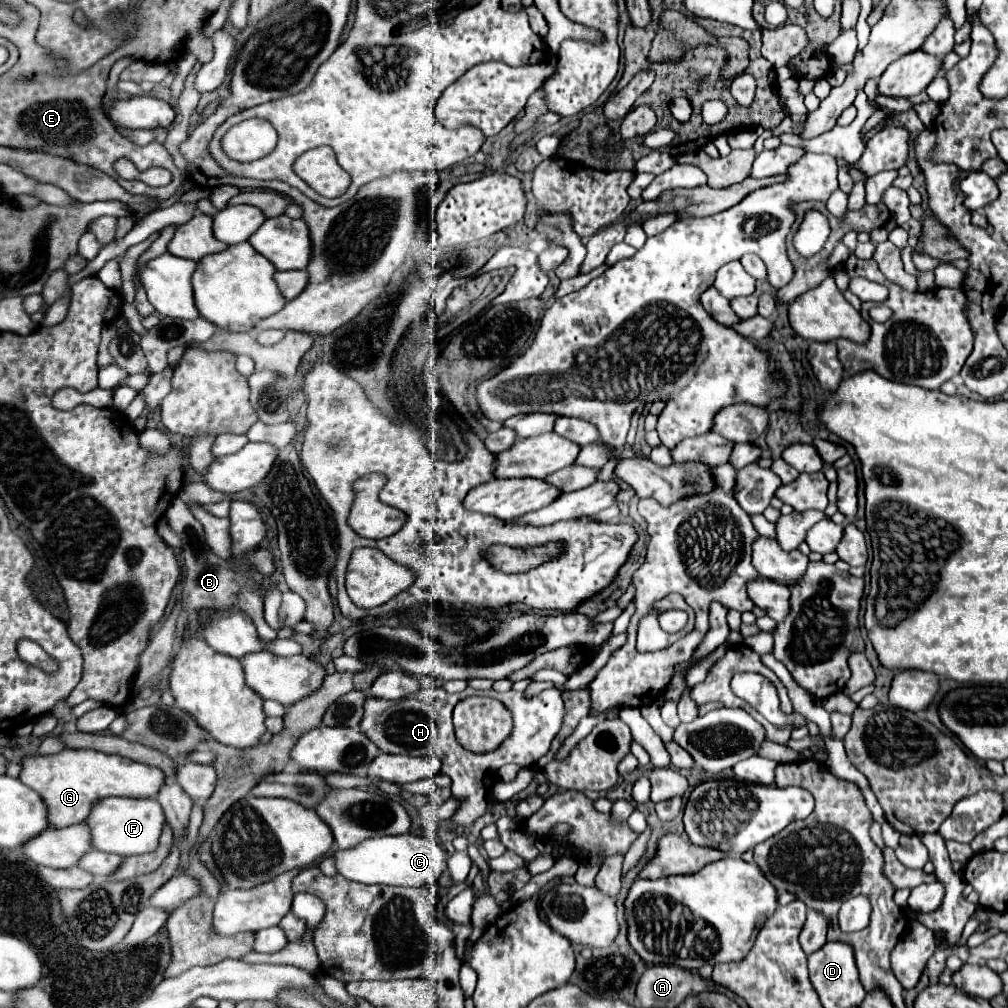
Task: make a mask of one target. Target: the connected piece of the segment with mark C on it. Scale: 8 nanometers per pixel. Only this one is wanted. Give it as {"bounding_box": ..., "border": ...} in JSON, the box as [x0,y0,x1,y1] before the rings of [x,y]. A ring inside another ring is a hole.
{"bounding_box":[336,833,448,891],"border":[[[412,833],[372,837],[358,843],[352,849],[336,851],[338,873],[346,879],[360,883],[380,883],[380,885],[402,885],[402,887],[432,887],[438,891],[438,879],[448,871],[448,853],[438,845],[438,841],[428,837],[416,837]]]}

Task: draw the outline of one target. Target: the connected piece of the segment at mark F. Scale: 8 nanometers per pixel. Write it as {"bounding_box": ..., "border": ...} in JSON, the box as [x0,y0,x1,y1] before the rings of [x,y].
{"bounding_box":[86,797,166,855],"border":[[[108,797],[94,803],[86,823],[92,831],[94,849],[102,847],[100,851],[116,853],[116,855],[142,855],[158,849],[158,839],[166,825],[166,817],[156,799]]]}

